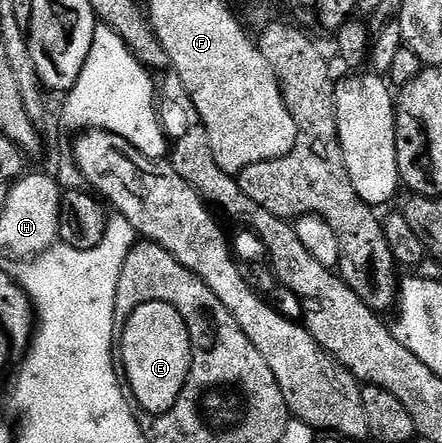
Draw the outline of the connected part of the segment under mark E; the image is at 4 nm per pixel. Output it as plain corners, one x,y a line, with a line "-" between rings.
168,303
141,304
134,308
133,314
123,324
118,350
126,388
133,401
138,402
148,416
162,416
175,404
188,366
188,336
188,327
179,312

